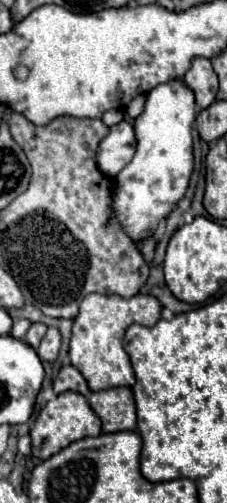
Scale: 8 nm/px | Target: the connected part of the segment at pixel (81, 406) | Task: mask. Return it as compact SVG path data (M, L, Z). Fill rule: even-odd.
M64 392L64 394L58 394L54 400L50 400L40 410L40 414L36 418L36 424L30 430L32 454L38 460L46 460L52 454L60 452L62 448L66 448L70 442L86 438L86 436L98 436L100 432L102 432L100 430L100 418L94 414L88 400L78 392Z

